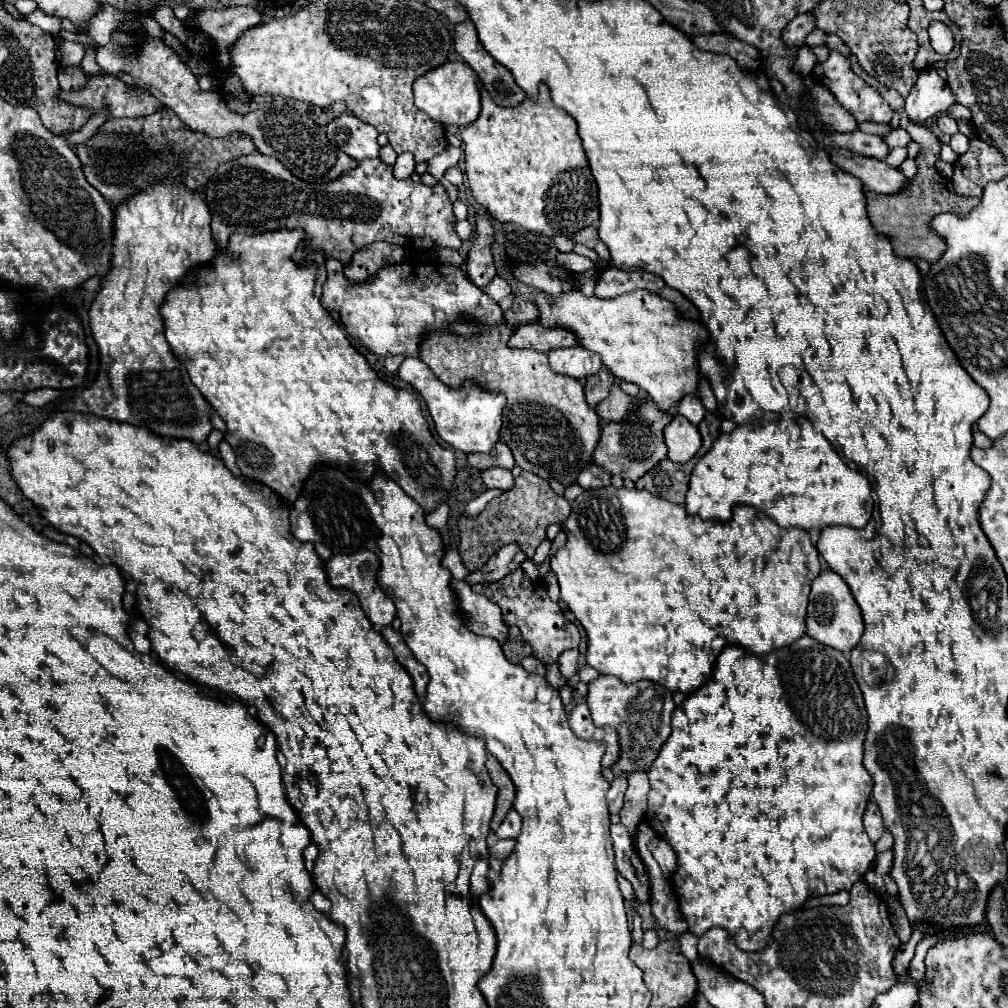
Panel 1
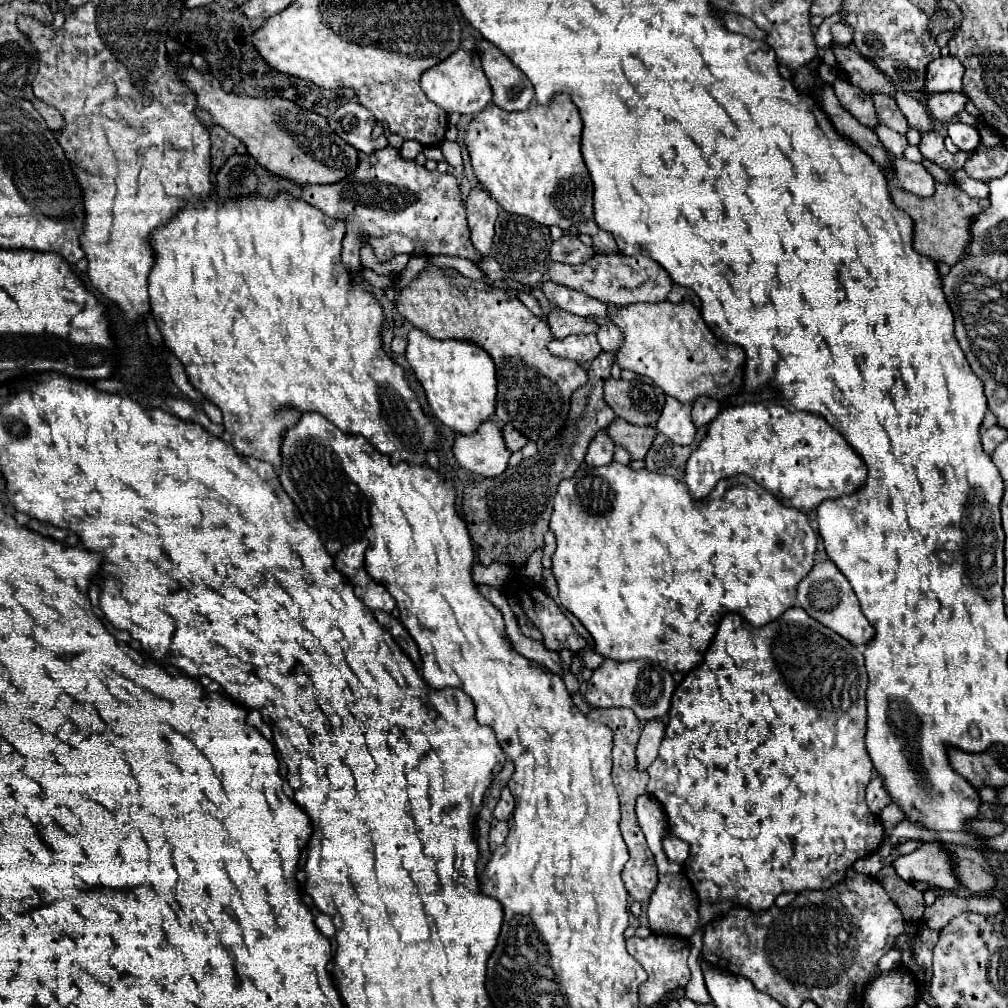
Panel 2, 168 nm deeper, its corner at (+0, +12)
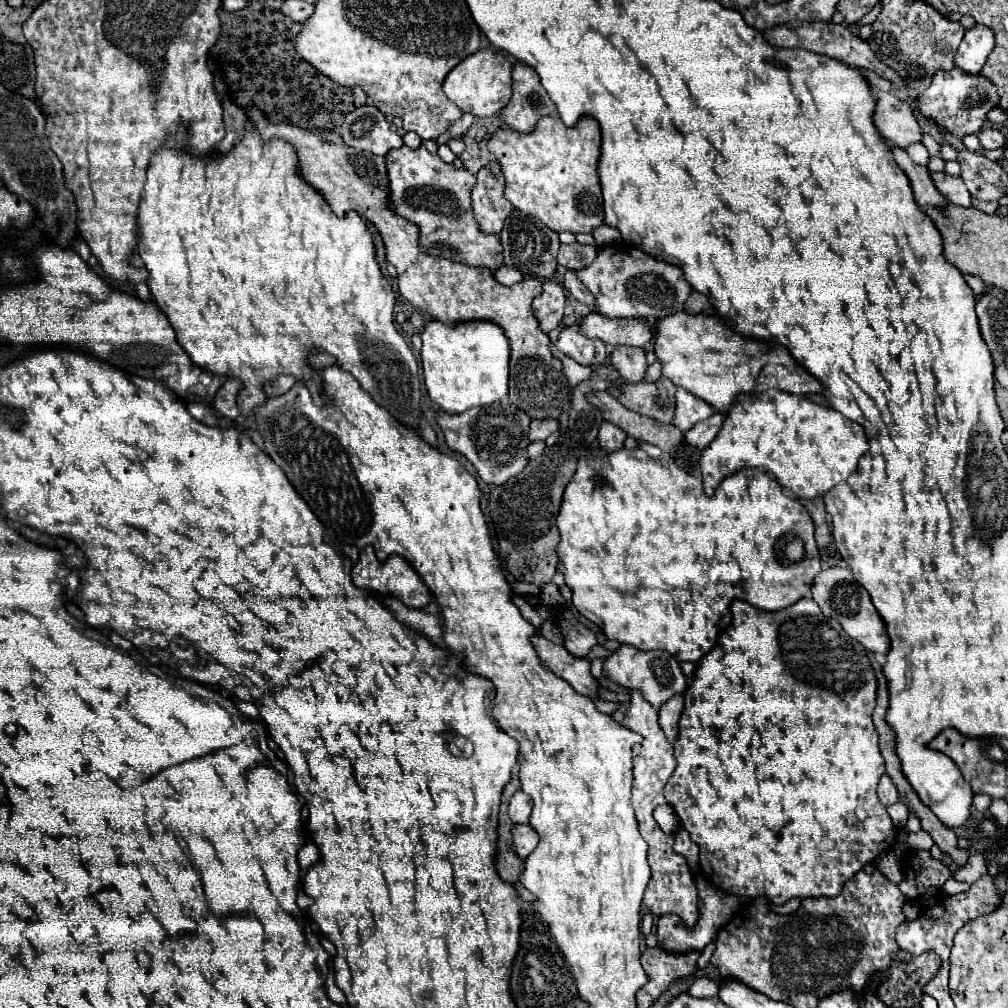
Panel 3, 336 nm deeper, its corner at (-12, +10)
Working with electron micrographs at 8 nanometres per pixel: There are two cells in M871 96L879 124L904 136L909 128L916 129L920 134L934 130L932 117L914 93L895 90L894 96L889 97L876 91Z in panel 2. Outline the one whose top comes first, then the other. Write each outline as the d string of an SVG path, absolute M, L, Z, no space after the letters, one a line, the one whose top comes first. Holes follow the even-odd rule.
M895 90L893 98L899 111L908 120L909 128L916 129L920 134L925 134L934 130L932 117L926 111L924 104L914 97L914 93Z
M878 91L872 92L871 96L879 124L906 136L906 132L909 130L909 123L896 106L895 99Z

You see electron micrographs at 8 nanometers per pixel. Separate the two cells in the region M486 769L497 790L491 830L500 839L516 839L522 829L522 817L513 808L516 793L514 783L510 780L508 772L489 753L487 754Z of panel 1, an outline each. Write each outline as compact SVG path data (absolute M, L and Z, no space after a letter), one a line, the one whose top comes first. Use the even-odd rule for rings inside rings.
M487 754L486 769L489 771L491 781L496 787L495 811L491 821L491 830L498 830L501 821L506 817L508 811L513 809L515 799L514 783L510 780L508 772L495 759L492 754Z
M510 809L506 817L501 821L495 834L500 839L516 839L522 829L522 817L516 809Z

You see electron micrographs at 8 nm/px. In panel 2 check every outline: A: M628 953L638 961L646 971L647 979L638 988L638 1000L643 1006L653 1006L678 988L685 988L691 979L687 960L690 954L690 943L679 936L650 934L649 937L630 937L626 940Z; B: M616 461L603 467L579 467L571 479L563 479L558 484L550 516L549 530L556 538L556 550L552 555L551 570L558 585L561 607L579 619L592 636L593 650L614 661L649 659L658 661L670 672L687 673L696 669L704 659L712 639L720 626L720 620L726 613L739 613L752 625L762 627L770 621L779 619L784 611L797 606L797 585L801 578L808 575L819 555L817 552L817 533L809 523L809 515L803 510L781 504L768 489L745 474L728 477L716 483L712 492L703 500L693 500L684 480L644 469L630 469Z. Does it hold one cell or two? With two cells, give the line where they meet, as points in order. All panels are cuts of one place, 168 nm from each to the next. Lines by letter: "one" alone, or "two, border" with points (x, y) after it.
A: one
B: one

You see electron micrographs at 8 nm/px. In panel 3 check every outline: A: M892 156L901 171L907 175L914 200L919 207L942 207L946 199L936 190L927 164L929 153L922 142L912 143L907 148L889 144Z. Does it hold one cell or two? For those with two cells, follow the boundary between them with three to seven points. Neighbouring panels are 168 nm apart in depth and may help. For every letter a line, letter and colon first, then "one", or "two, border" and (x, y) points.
A: two, border (905, 148), (905, 152), (916, 163), (926, 166)

